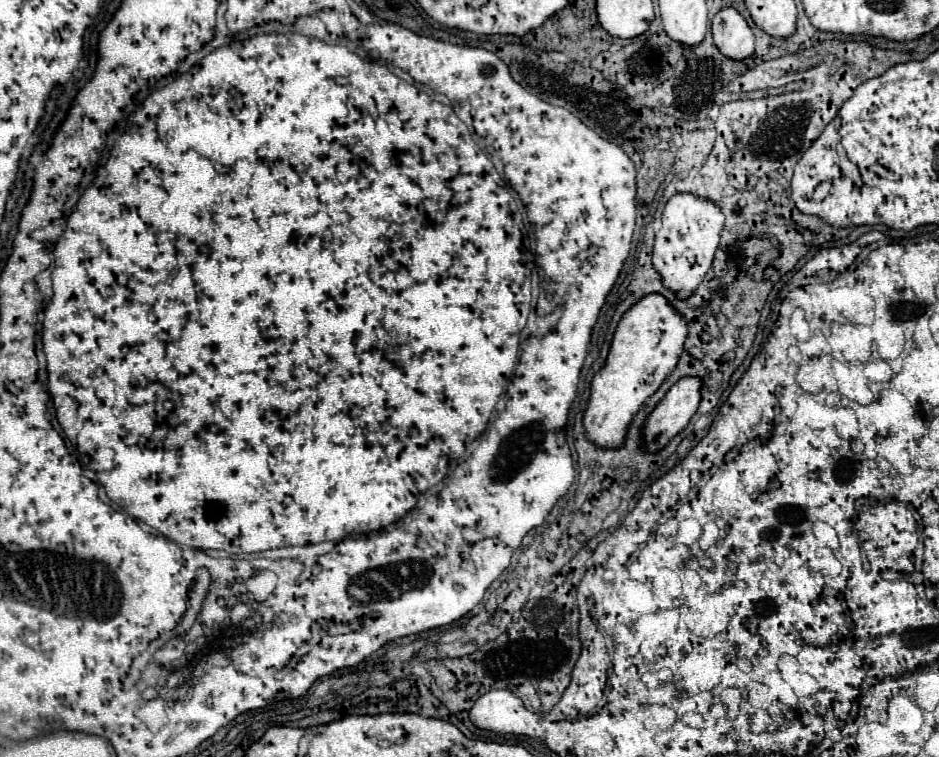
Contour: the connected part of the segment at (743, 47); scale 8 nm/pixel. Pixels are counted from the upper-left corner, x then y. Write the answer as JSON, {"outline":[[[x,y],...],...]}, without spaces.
{"outline":[[[724,7],[714,15],[712,35],[716,47],[730,59],[746,59],[754,53],[754,33],[734,7]]]}

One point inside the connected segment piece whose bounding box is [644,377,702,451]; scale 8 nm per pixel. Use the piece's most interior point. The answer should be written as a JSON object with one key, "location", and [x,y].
{"location":[674,412]}

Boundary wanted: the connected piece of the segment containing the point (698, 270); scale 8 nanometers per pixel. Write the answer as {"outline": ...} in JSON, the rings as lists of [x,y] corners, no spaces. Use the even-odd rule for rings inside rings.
{"outline":[[[676,193],[668,199],[662,213],[662,229],[656,233],[652,263],[654,269],[662,275],[664,285],[672,289],[680,299],[690,297],[712,267],[722,229],[724,215],[718,203],[712,199],[702,199],[690,193]]]}

